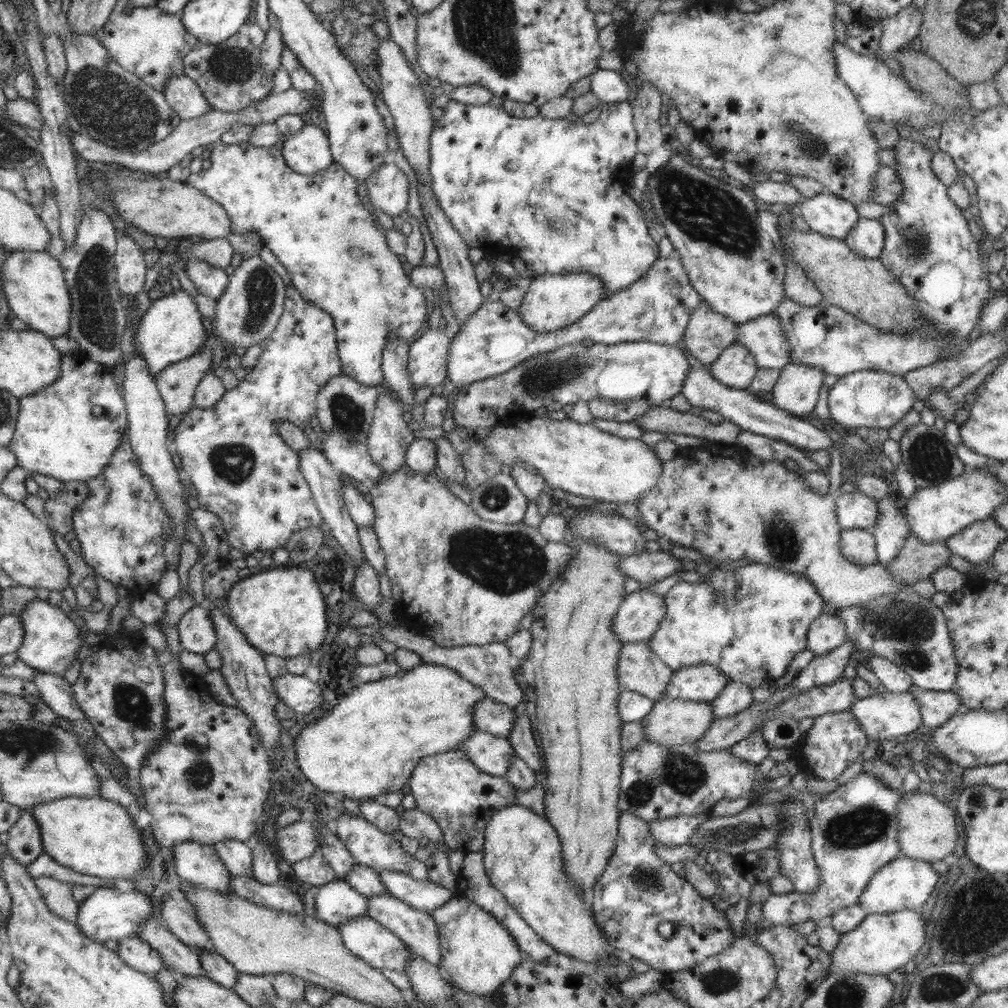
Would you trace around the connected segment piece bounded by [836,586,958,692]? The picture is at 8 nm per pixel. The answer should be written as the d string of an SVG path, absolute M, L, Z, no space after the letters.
M910 586L900 590L898 594L886 594L870 602L837 609L836 613L846 626L846 641L852 641L860 650L868 650L867 660L872 656L878 656L900 665L912 677L913 686L918 688L938 692L952 691L952 686L956 682L956 672L958 672L958 659L948 633L946 618L942 609L933 603L931 598L921 597Z

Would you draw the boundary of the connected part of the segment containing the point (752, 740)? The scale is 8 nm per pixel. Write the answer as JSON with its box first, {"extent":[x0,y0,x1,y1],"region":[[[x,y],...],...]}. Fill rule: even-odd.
{"extent":[728,731,778,775],"region":[[[754,731],[749,737],[736,742],[736,744],[733,744],[728,749],[732,751],[732,755],[736,755],[743,762],[759,764],[758,770],[764,775],[771,773],[778,765],[768,756],[771,748],[764,740],[762,731]]]}

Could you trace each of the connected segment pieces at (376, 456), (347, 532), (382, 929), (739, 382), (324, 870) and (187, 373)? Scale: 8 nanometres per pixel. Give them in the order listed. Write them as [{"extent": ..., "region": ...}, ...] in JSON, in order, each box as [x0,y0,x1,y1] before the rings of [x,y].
[{"extent":[366,387,417,473],"region":[[[380,387],[379,390],[366,447],[374,462],[378,463],[378,467],[382,467],[382,471],[393,473],[405,463],[406,452],[417,438],[414,437],[412,428],[408,427],[409,415],[396,403],[395,397],[390,395],[390,390],[384,387]]]},{"extent":[298,447,365,566],"region":[[[313,447],[300,450],[298,455],[300,455],[300,471],[309,485],[309,490],[315,499],[318,511],[321,513],[323,523],[331,529],[332,536],[336,538],[338,545],[344,550],[344,554],[354,561],[354,566],[362,565],[365,562],[365,553],[360,539],[358,539],[359,527],[354,523],[345,506],[343,490],[345,481],[341,472],[333,467],[328,459],[324,458],[323,453]]]},{"extent":[336,915,412,972],"region":[[[366,915],[350,918],[336,928],[340,931],[346,948],[373,968],[407,972],[412,956],[410,949],[400,937],[372,917]]]},{"extent":[707,342,759,389],"region":[[[734,342],[707,367],[711,375],[733,389],[746,389],[759,369],[754,355],[744,345]]]},{"extent":[291,849,336,886],"region":[[[318,849],[310,858],[298,860],[291,863],[295,875],[304,882],[305,886],[322,886],[328,882],[332,882],[336,878],[336,874],[332,870],[330,863],[322,856]]]},{"extent":[155,340,214,416],"region":[[[206,340],[200,352],[168,366],[155,376],[168,416],[182,414],[194,406],[196,386],[206,373],[214,370],[211,356],[212,346]]]}]

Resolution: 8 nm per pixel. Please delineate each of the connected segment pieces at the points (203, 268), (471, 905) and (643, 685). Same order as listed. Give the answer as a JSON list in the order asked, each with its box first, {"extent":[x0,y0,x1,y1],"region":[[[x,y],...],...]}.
[{"extent":[184,258,229,298],"region":[[[192,258],[184,264],[184,270],[190,281],[194,283],[196,290],[206,297],[220,298],[228,287],[229,275],[225,272],[225,269],[219,269]]]},{"extent":[428,896,525,996],"region":[[[456,896],[444,902],[444,906],[438,906],[434,912],[428,912],[438,924],[438,937],[440,937],[440,949],[442,960],[440,969],[450,974],[451,983],[461,990],[477,996],[486,996],[496,991],[518,968],[519,963],[525,958],[518,949],[518,943],[514,941],[512,933],[498,922],[498,919],[490,912],[481,909],[476,903],[468,900],[465,896]]]},{"extent":[618,641,675,701],"region":[[[648,641],[624,643],[618,658],[618,681],[620,687],[636,691],[648,698],[657,701],[664,697],[666,686],[675,672],[650,649]]]}]

